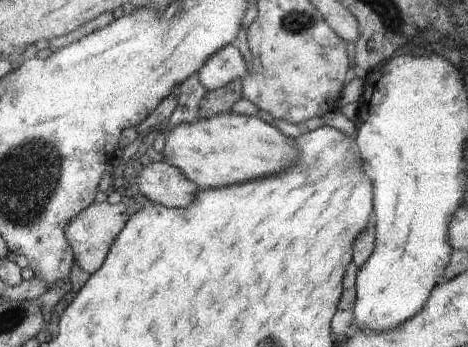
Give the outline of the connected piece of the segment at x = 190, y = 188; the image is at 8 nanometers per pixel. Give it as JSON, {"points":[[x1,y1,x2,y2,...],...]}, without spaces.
{"points":[[146,160,137,177,140,192,166,208,188,208,194,202,196,192,202,190,168,163]]}

